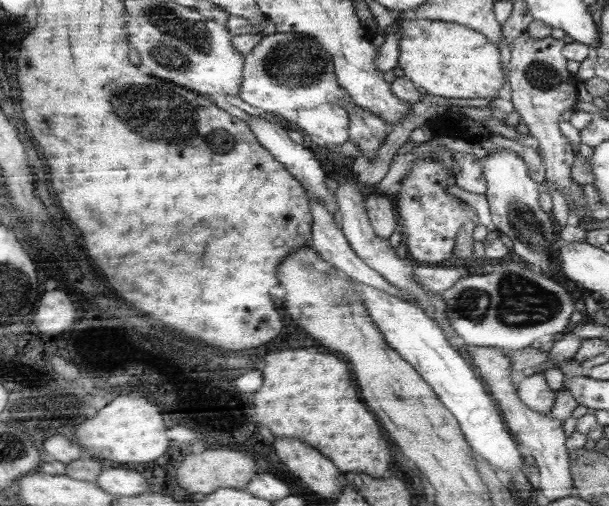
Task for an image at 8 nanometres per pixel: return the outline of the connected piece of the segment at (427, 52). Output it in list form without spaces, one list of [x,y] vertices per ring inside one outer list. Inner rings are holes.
[[[402,19],[396,23],[403,32],[403,39],[399,43],[399,64],[417,88],[422,88],[422,92],[439,98],[497,98],[506,81],[500,52],[497,44],[492,44],[481,32],[452,21]]]

